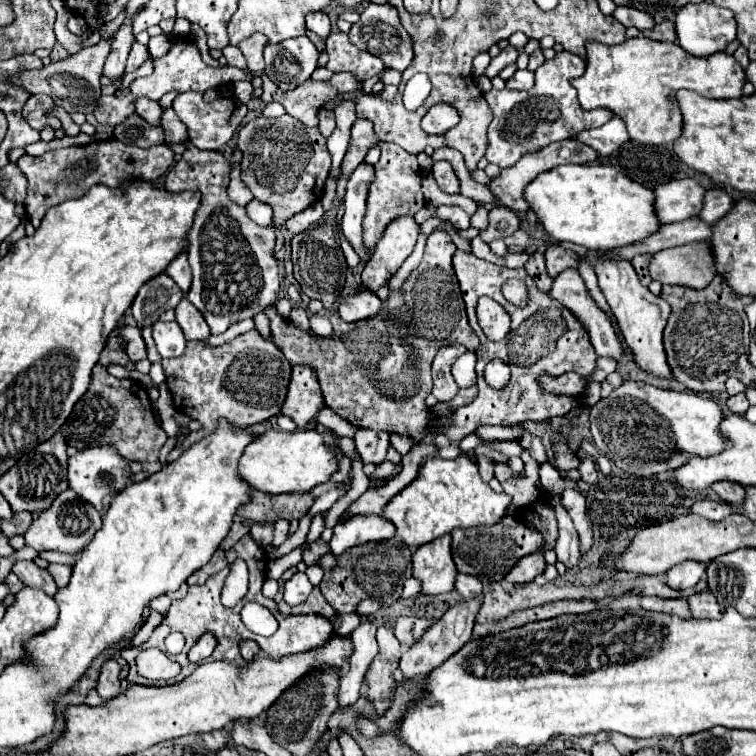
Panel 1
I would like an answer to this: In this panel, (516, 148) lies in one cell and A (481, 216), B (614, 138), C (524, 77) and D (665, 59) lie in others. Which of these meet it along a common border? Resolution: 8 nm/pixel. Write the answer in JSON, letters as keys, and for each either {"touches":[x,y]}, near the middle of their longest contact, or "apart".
{"A":"apart","B":{"touches":[594,127]},"C":{"touches":[523,90]},"D":{"touches":[578,99]}}

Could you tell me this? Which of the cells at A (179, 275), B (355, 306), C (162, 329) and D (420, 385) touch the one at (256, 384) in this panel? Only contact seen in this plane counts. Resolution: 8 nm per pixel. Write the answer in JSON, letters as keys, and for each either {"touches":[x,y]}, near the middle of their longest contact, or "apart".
{"A":"apart","B":"apart","C":{"touches":[178,355]},"D":{"touches":[281,352]}}

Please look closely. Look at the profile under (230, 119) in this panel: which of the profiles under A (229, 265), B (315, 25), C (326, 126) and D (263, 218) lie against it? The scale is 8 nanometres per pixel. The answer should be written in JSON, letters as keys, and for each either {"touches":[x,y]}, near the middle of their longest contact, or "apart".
{"A":{"touches":[202,149]},"B":"apart","C":"apart","D":"apart"}

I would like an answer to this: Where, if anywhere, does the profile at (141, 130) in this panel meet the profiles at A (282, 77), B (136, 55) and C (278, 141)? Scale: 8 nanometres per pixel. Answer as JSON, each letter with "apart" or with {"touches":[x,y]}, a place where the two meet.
{"A":"apart","B":"apart","C":"apart"}

